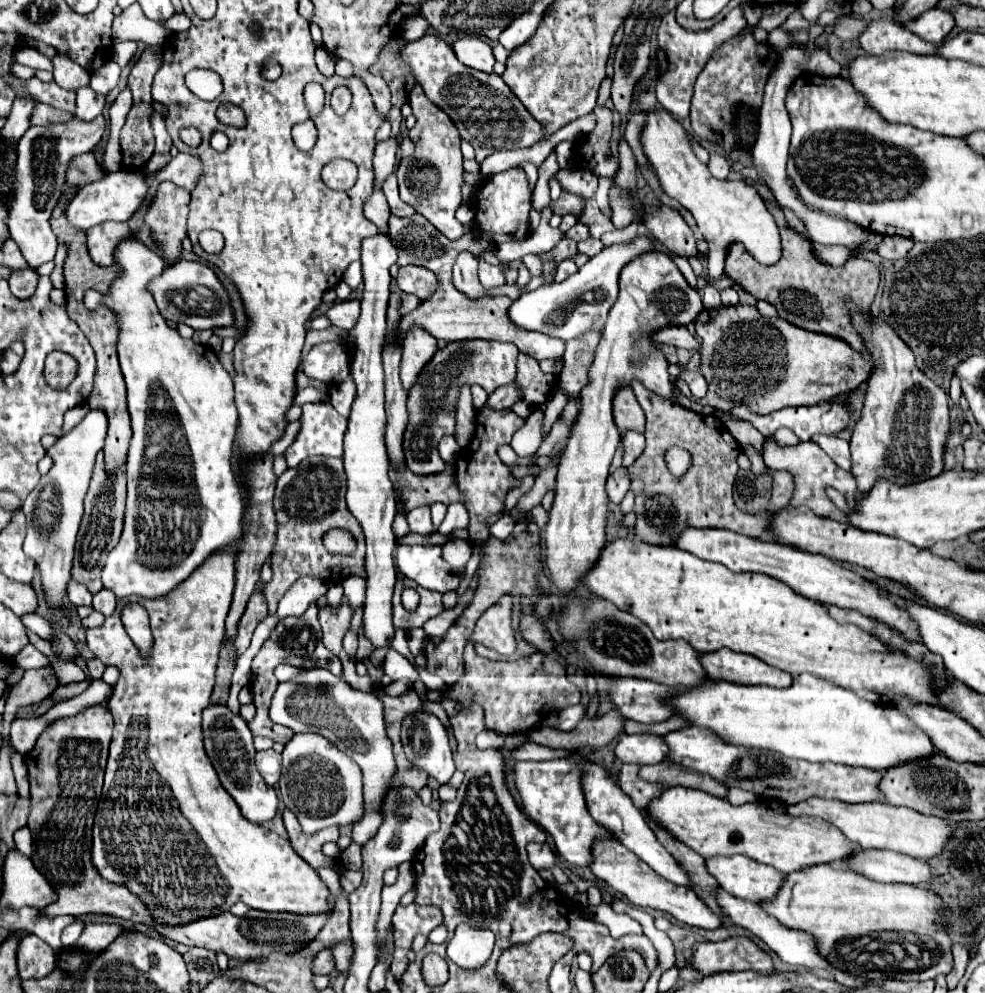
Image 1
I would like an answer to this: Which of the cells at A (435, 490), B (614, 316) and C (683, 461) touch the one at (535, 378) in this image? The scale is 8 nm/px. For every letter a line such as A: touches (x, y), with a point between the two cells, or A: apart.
A: apart
B: apart
C: apart

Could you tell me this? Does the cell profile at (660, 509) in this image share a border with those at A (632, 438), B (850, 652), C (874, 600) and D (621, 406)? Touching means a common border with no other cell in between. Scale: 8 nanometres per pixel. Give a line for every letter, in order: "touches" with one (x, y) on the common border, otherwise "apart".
A: touches (643, 449)
B: touches (653, 544)
C: touches (718, 527)
D: touches (639, 406)

